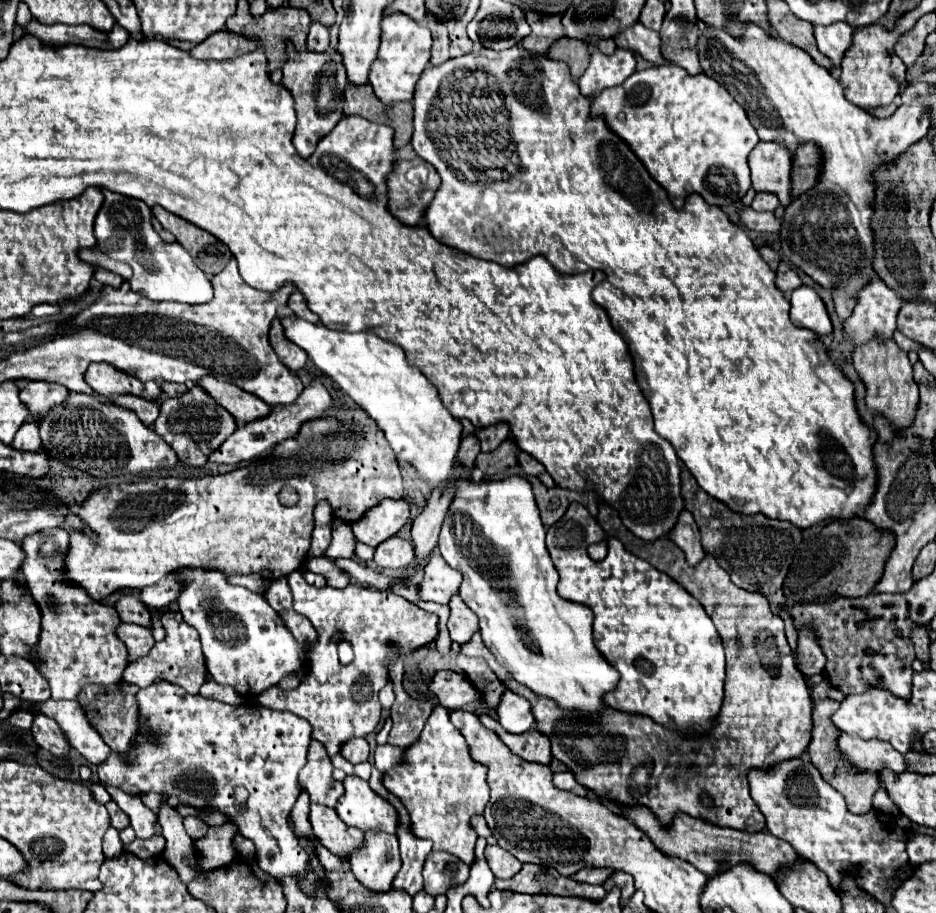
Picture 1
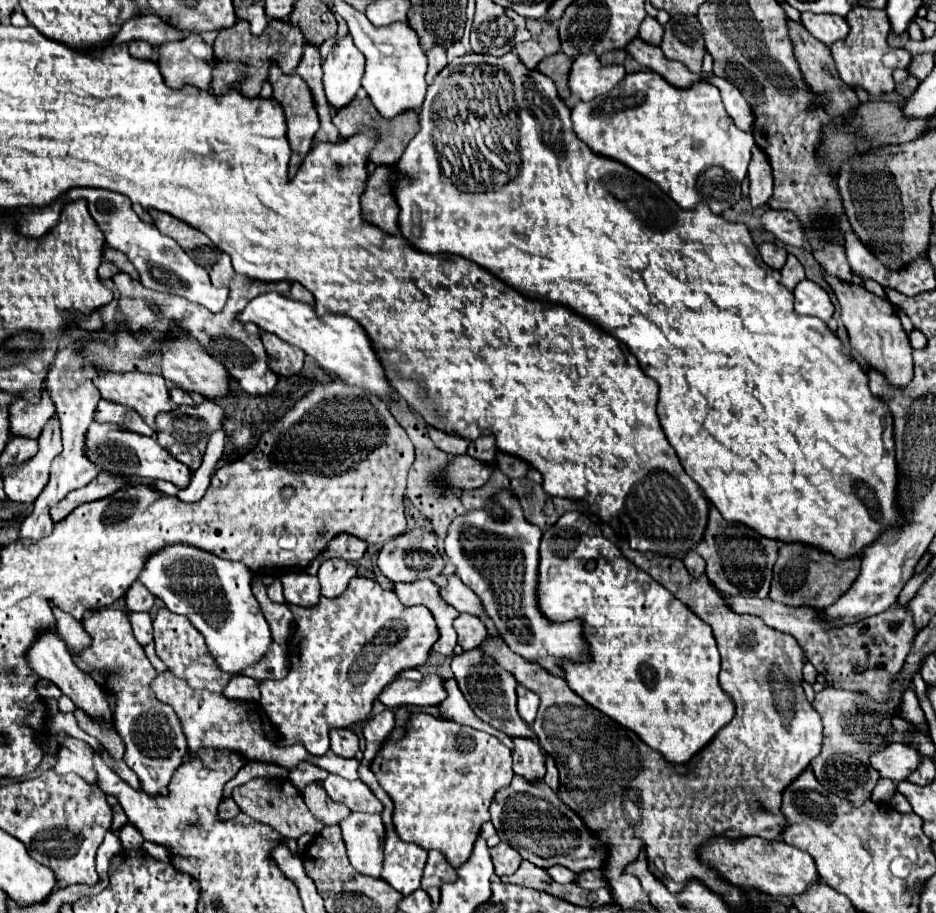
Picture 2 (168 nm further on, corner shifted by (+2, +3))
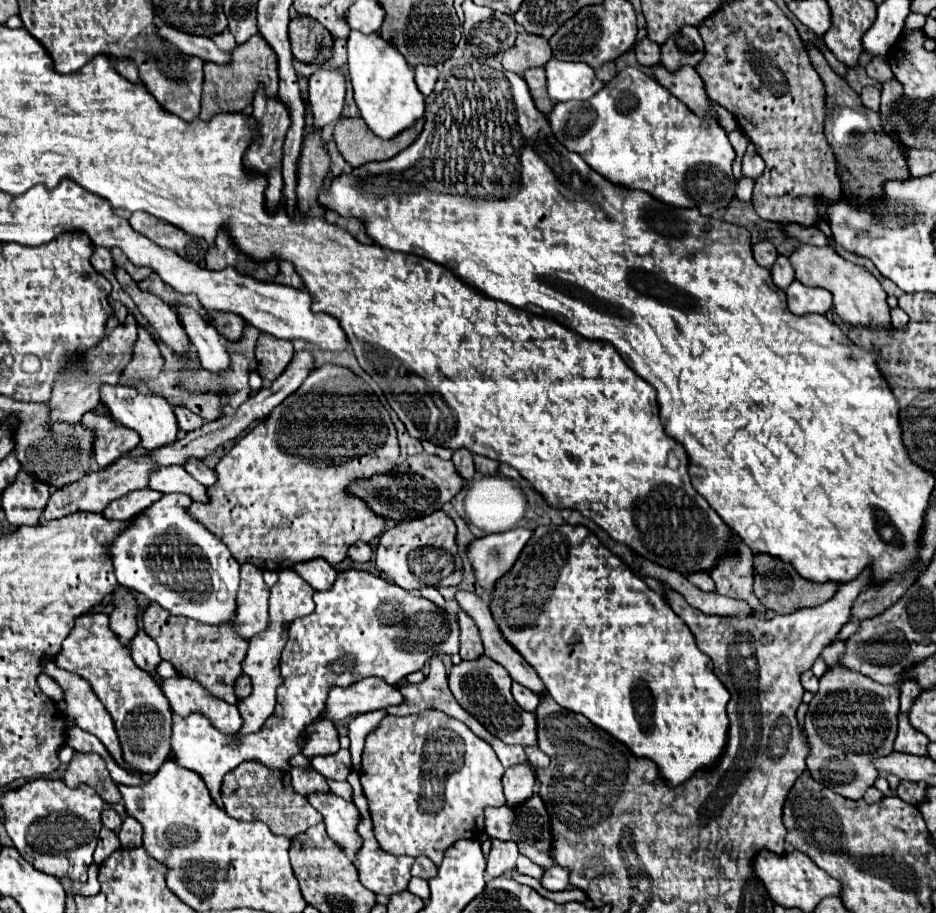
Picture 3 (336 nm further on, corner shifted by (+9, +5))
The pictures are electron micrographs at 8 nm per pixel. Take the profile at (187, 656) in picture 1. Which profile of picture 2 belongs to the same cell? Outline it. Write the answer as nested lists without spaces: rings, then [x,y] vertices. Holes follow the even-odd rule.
[[[166,607],[160,609],[154,619],[154,641],[160,661],[174,677],[184,679],[192,689],[208,689],[220,693],[226,687],[230,677],[226,677],[226,673],[218,673],[218,665],[214,665],[214,659],[210,657],[210,653],[206,653],[206,643],[202,641],[202,635],[190,625],[190,621],[186,621],[186,617],[176,615]]]

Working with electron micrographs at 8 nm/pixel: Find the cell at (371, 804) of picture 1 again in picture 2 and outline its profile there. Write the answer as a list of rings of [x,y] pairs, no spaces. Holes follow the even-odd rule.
[[[328,775],[322,783],[326,793],[332,801],[344,803],[350,811],[362,811],[362,813],[382,813],[382,803],[370,793],[366,785],[362,785],[360,779],[348,781],[338,775]]]

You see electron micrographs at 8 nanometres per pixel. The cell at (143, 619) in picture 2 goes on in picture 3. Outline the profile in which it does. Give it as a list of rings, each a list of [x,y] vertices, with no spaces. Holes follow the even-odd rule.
[[[139,629],[135,639],[131,641],[129,649],[131,649],[131,657],[137,663],[137,667],[147,671],[157,681],[157,685],[161,685],[163,679],[157,675],[157,665],[161,663],[161,655],[159,655],[157,643],[143,629]]]

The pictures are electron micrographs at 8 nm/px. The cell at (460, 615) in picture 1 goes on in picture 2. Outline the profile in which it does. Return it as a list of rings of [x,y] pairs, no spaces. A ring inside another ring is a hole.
[[[460,613],[454,619],[454,629],[458,633],[458,645],[464,651],[476,649],[488,635],[482,619],[476,617],[476,615],[470,615],[470,613]]]

